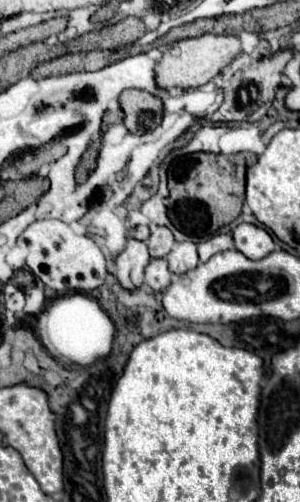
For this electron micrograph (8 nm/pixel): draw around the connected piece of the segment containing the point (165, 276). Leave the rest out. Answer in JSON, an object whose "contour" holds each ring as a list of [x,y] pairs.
{"contour":[[[151,260],[145,268],[145,284],[149,284],[155,292],[165,292],[171,284],[171,272],[167,268],[167,260]]]}

